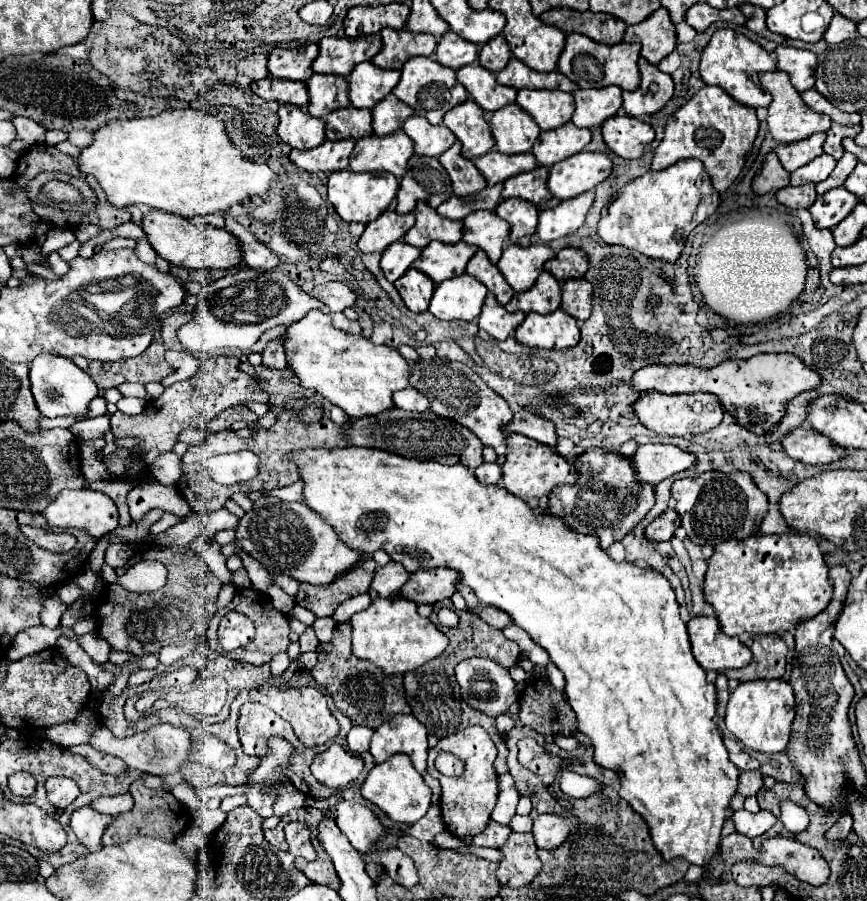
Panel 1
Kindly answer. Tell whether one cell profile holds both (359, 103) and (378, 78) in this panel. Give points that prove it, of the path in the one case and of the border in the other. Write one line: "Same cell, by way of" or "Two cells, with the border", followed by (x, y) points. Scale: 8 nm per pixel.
Same cell, by way of (366, 88)

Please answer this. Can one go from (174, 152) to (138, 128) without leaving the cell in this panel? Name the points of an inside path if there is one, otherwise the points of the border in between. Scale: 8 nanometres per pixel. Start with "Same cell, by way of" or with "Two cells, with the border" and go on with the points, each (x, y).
Same cell, by way of (156, 136)

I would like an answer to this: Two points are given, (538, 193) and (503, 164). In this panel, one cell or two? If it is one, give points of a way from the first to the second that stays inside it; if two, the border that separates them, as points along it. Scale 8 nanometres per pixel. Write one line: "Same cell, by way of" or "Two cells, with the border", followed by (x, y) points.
Two cells, with the border (503, 184), (508, 179), (514, 177), (514, 175), (519, 175), (520, 173), (533, 171), (534, 169), (536, 169), (536, 167), (539, 166)

